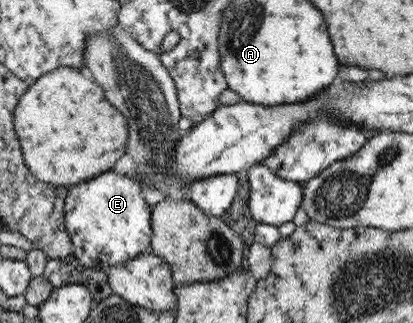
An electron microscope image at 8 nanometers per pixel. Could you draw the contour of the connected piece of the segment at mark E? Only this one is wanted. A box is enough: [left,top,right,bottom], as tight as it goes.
[64,172,151,272]

